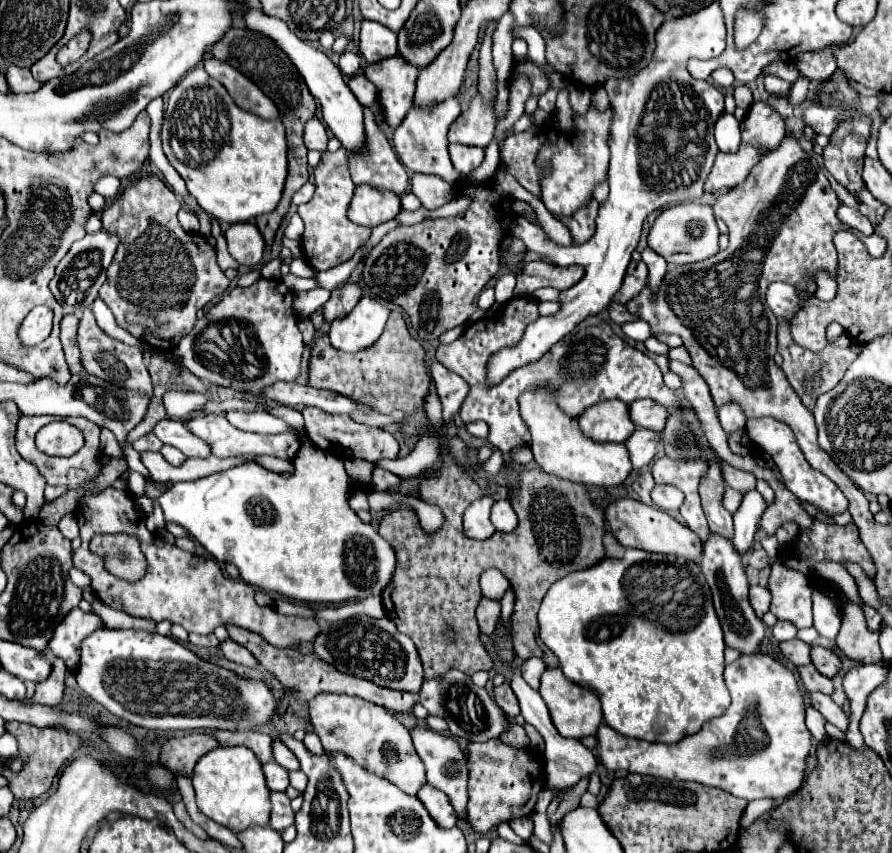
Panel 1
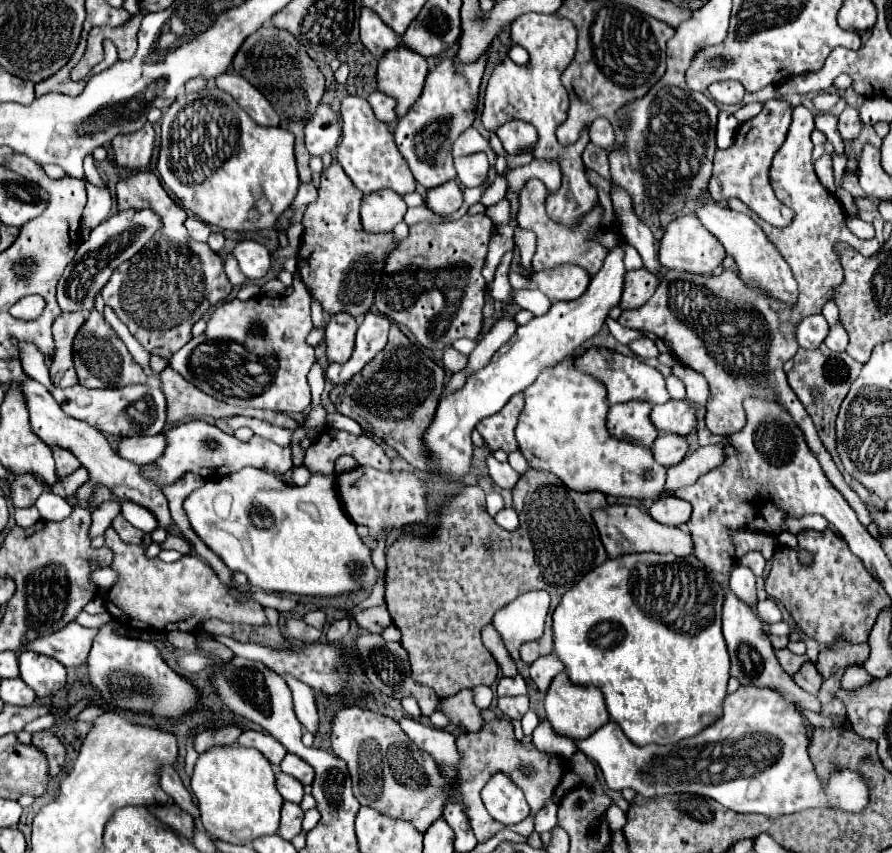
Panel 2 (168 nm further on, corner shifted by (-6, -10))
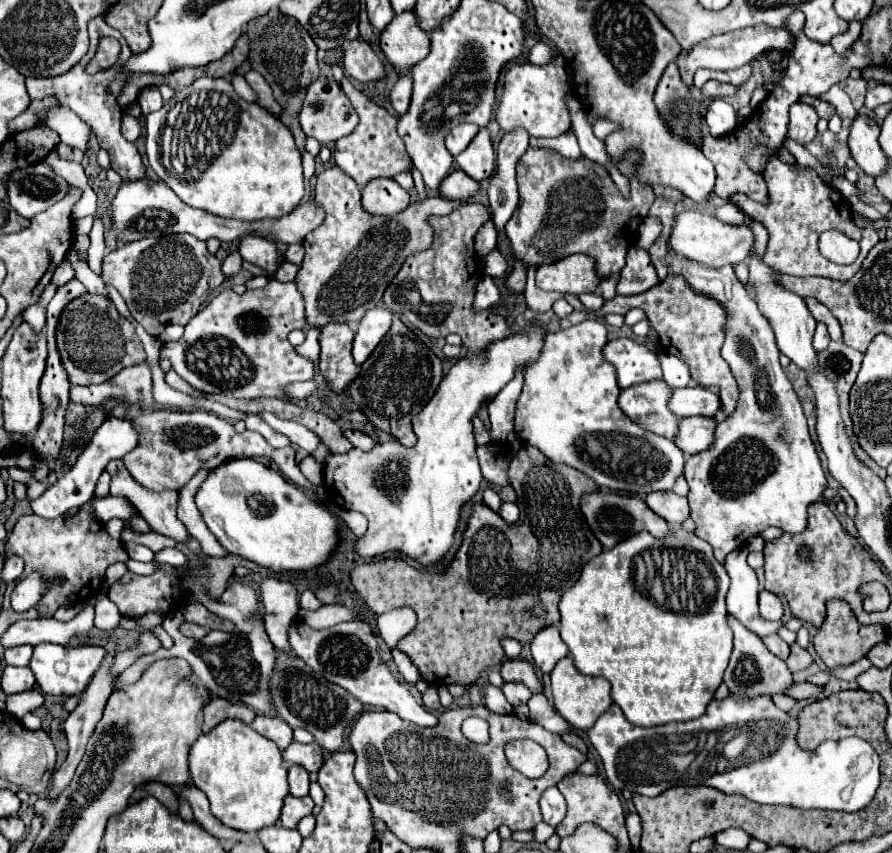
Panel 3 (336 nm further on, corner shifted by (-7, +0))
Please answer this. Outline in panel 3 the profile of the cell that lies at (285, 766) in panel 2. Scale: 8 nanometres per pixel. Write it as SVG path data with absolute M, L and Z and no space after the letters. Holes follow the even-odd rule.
M291 742L287 746L287 750L283 750L283 758L289 764L299 764L303 766L307 772L317 772L323 764L323 748L317 742L311 744L299 744L299 742Z

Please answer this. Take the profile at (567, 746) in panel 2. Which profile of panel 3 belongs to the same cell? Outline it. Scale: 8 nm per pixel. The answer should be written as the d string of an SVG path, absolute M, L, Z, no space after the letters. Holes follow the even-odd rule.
M488 683L483 688L483 694L483 701L491 711L499 714L513 713L513 707L507 702L501 688Z

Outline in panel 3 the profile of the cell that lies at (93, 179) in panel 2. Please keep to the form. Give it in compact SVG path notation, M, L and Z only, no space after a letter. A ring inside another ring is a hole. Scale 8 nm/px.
M63 106L49 108L45 112L45 116L43 116L43 126L55 130L61 136L61 142L65 142L65 144L69 144L73 148L79 148L79 150L87 148L91 130L69 108L63 108Z

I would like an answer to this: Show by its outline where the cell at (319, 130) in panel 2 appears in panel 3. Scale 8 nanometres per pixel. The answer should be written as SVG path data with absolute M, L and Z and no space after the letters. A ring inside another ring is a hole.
M317 78L307 88L307 94L305 94L305 100L303 100L303 106L299 112L299 122L307 136L317 138L321 146L329 146L335 140L351 134L355 130L355 126L359 124L359 116L357 116L355 108L351 106L349 98L345 96L345 92L341 90L341 86L333 78Z

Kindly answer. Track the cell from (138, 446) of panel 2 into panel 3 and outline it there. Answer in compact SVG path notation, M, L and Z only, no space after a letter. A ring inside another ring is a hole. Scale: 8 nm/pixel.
M109 416L101 428L93 434L91 442L83 448L83 452L79 454L77 462L71 466L71 470L59 478L53 486L47 488L47 492L31 502L31 508L35 514L51 520L51 518L57 518L59 514L65 514L69 508L77 508L77 506L83 506L85 502L89 502L93 498L93 492L95 492L95 484L101 476L101 472L105 470L105 466L113 460L113 458L121 458L125 456L127 452L131 452L133 448L137 446L137 432L133 428L133 424L127 420L127 418L115 418L115 416Z

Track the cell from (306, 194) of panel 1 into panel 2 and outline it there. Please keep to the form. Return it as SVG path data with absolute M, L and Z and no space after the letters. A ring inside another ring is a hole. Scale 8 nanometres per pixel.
M302 184L302 186L298 188L298 194L296 194L294 202L292 202L292 210L298 210L298 208L302 208L302 206L308 206L308 204L312 204L314 200L318 200L316 186L314 186L314 184Z

